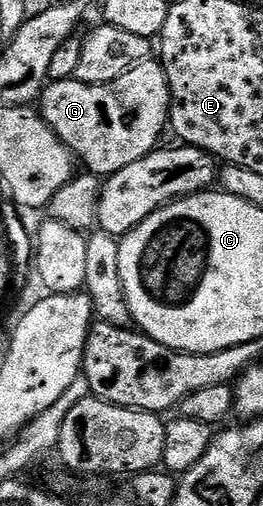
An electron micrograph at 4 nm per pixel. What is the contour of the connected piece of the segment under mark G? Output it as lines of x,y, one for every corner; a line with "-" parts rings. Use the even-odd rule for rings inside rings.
150,57
110,83
84,83
76,77
52,80
41,92
39,110
46,125
56,133
59,141
63,141
67,150
73,152
80,166
81,163
85,166
82,168
88,174
108,177
147,157
162,142
161,134
167,131
169,121
169,86
160,62

